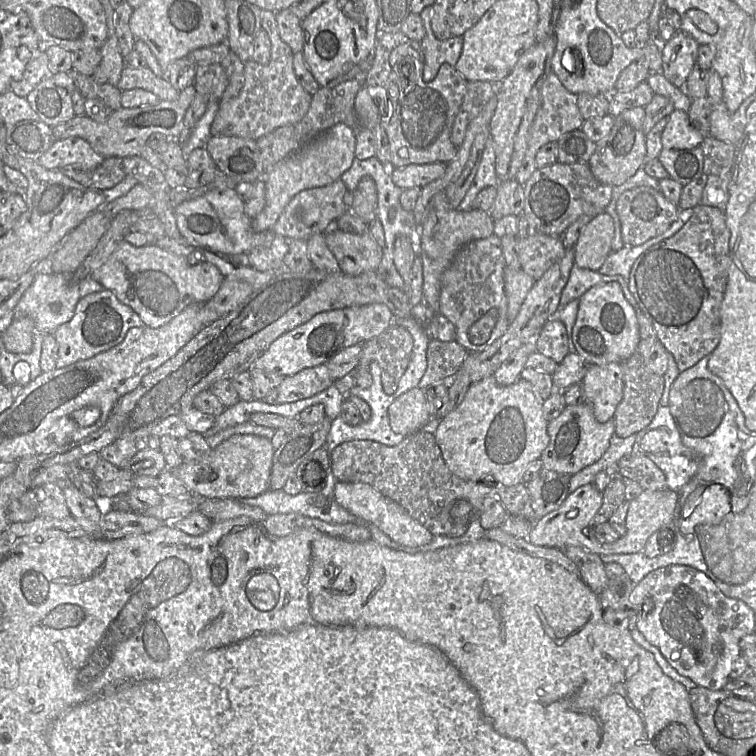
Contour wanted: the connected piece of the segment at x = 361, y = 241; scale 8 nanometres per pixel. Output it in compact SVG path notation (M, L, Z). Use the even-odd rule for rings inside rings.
M335 228L324 233L327 246L336 258L341 272L355 276L376 271L380 265L383 248L369 231L354 234Z

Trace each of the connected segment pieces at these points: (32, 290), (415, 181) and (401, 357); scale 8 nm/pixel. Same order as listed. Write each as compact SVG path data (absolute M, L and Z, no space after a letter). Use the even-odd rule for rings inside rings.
M39 273L16 305L14 319L29 317L34 321L36 330L45 334L53 333L59 326L71 320L78 302L83 297L103 289L103 285L92 277L72 282L71 274ZM52 305L60 306L59 312L54 312Z
M429 163L408 165L403 168L390 168L394 184L403 190L413 187L424 187L428 183L442 177L448 163Z
M391 324L382 333L362 344L356 366L356 385L368 388L372 384L369 366L377 362L381 370L382 389L391 393L408 367L413 339L403 327Z

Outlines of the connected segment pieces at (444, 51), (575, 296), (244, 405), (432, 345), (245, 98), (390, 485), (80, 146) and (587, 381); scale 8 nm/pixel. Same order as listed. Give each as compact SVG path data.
M428 6L422 10L420 17L425 27L425 37L420 42L424 54L423 79L432 81L442 64L455 66L463 48L463 36L449 39L438 39L431 27L433 7Z
M576 265L572 267L568 281L562 291L560 298L560 308L566 306L573 300L579 300L579 298L590 288L608 282L619 283L622 288L624 297L626 298L627 302L633 307L635 313L642 312L629 290L627 279L620 275L603 275L598 271L582 269L577 267Z
M254 398L249 401L240 399L237 404L227 407L221 415L217 416L214 426L203 434L208 438L228 427L250 421L250 416L254 413L270 413L270 406L262 399Z
M430 339L426 352L427 366L418 387L423 390L433 384L451 380L467 353L469 352L456 341Z
M269 10L261 13L261 26L271 41L270 61L265 65L252 60L244 63L243 88L233 100L219 104L210 129L212 136L237 136L257 140L278 127L300 122L307 114L312 95L303 88L295 75L294 53L279 35L275 13Z
M420 429L395 446L373 440L350 440L331 451L331 468L338 481L362 482L399 503L412 518L434 536L463 536L474 516L479 517L485 497L497 497L508 515L536 521L531 498L524 482L505 486L493 480L464 480L455 475L443 459L433 432Z
M70 137L55 141L38 162L50 170L88 171L98 167L104 159L86 140Z
M621 363L591 365L581 384L584 401L590 404L596 420L604 423L613 418L623 397Z

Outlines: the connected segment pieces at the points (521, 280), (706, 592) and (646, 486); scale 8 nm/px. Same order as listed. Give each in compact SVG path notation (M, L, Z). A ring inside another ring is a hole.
M505 265L504 288L508 303L507 317L510 323L516 318L534 283L535 280L522 269L516 270Z
M674 564L651 571L636 583L630 602L637 610L636 628L643 637L661 652L680 675L710 690L724 689L730 680L733 662L742 653L740 639L755 631L754 612L745 602L727 597L705 573L687 565ZM645 598L652 600L652 610L648 613L641 606Z
M630 454L622 457L616 470L623 478L638 482L643 490L668 488L664 472L647 456Z

